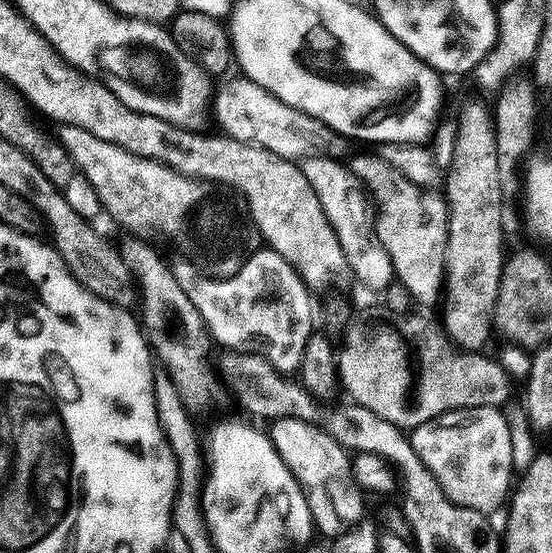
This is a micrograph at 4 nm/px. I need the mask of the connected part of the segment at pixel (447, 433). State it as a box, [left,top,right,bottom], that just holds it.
[411,406,515,515]

